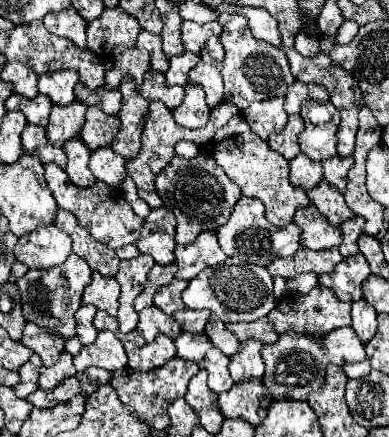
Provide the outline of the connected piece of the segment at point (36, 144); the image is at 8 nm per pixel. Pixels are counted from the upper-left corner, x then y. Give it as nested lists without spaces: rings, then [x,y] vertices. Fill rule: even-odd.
[[[26,125],[24,133],[22,133],[22,145],[26,153],[34,153],[40,157],[40,161],[46,163],[56,163],[58,167],[66,169],[66,153],[60,147],[54,147],[48,137],[46,131],[40,129],[38,125]]]

